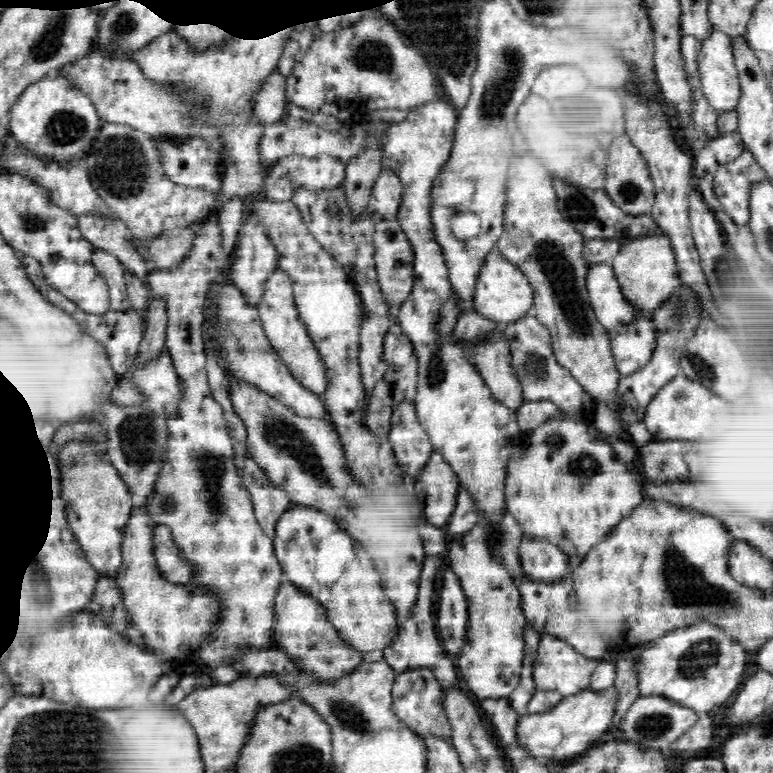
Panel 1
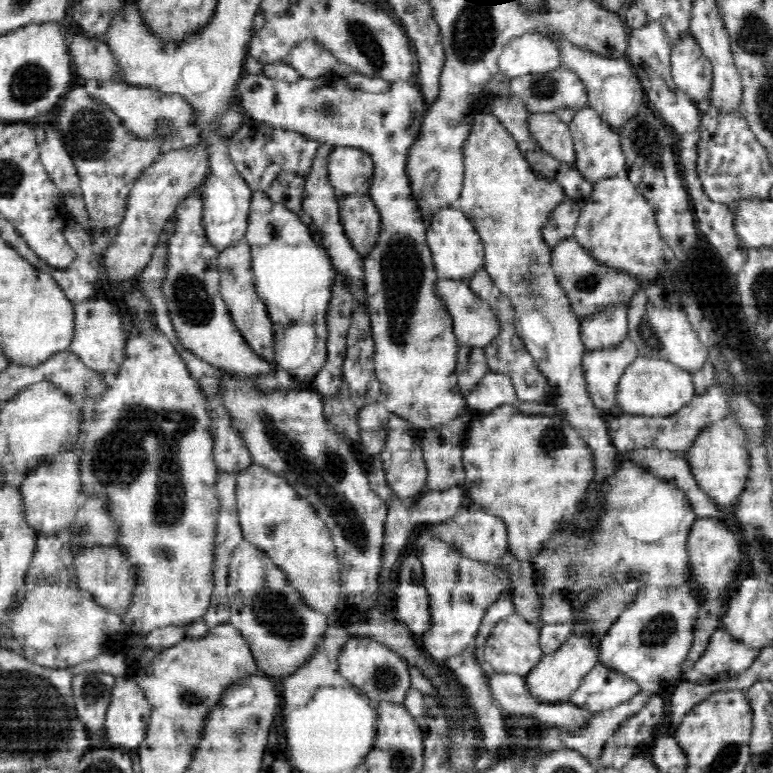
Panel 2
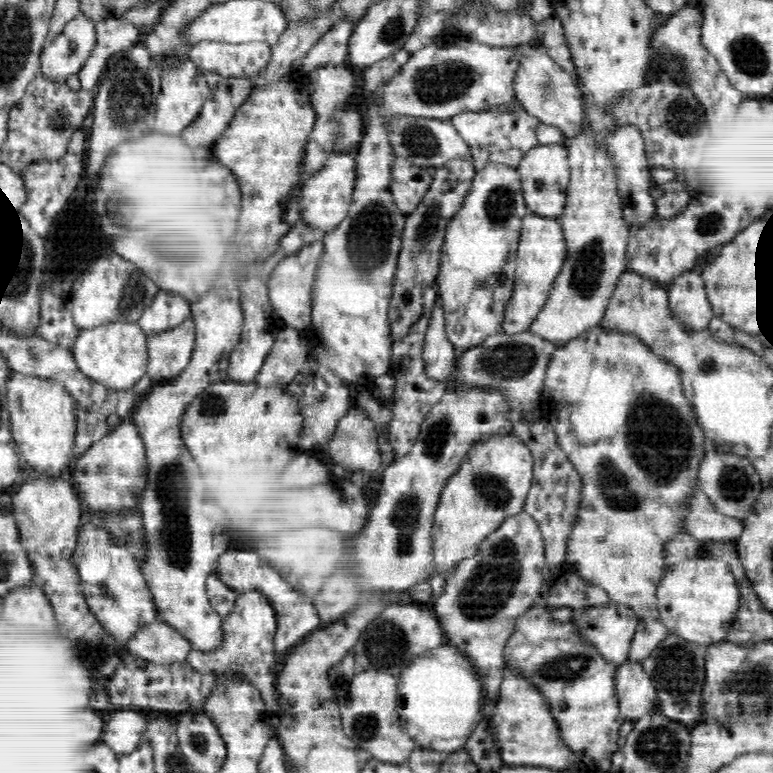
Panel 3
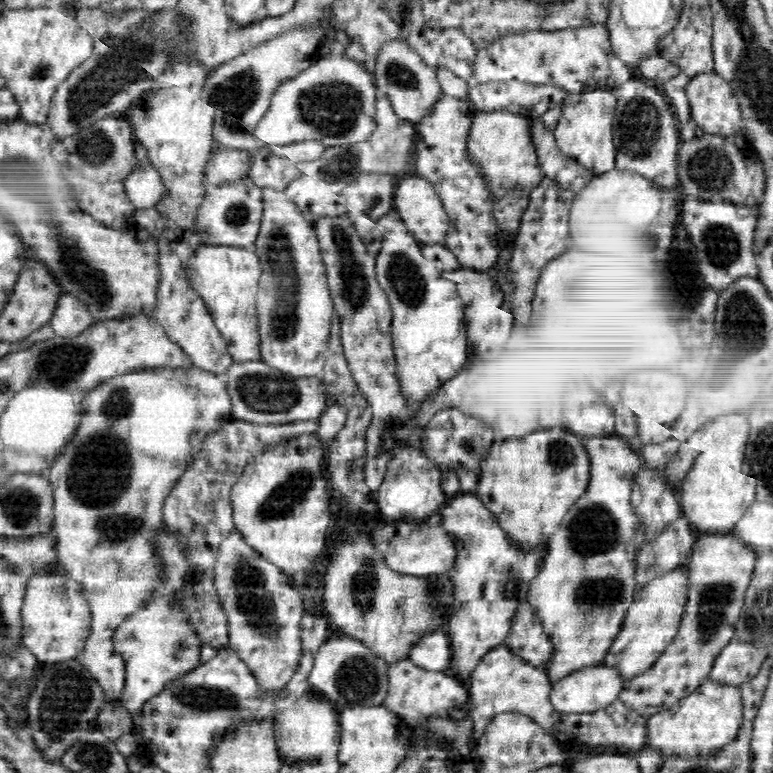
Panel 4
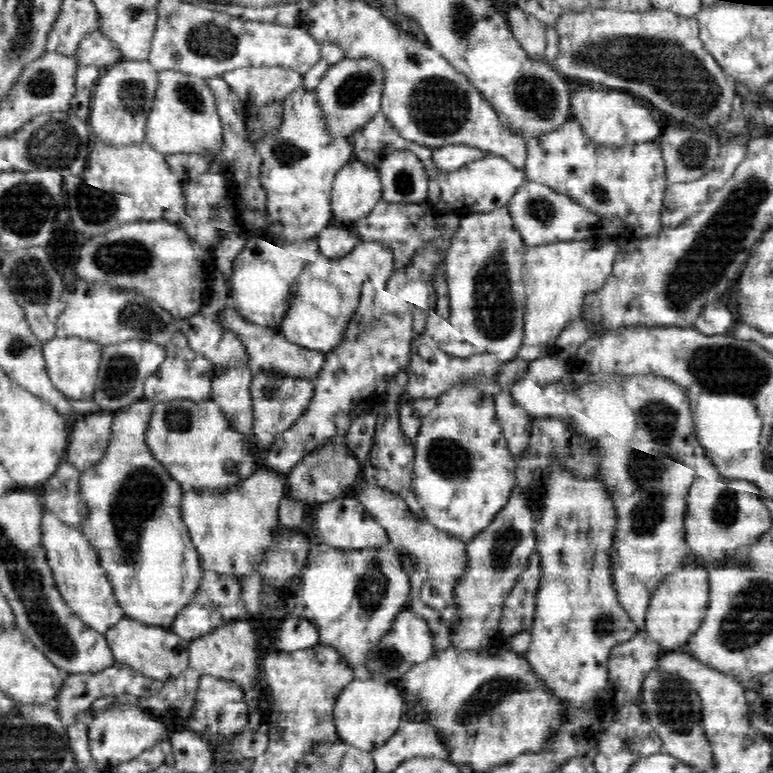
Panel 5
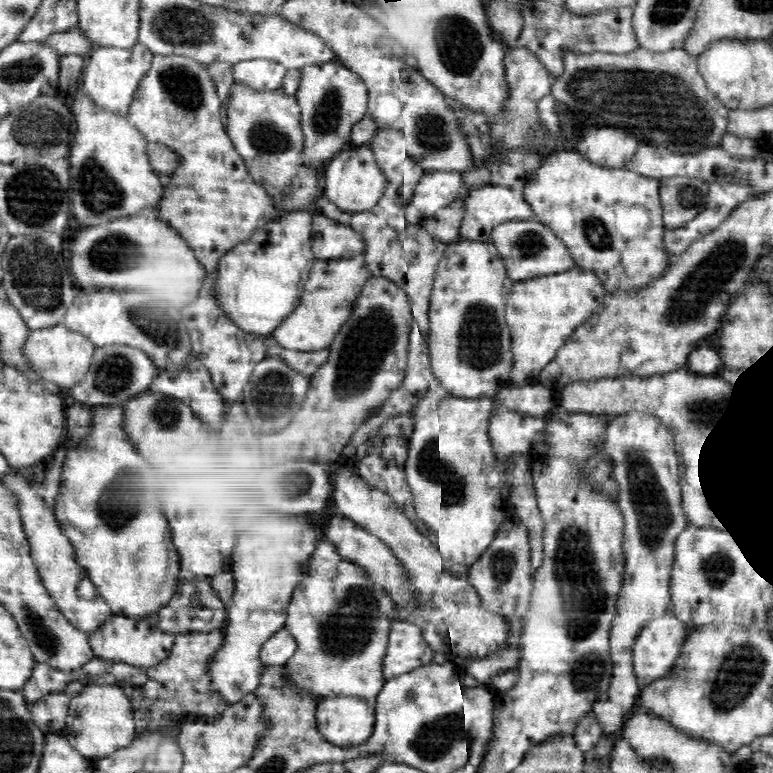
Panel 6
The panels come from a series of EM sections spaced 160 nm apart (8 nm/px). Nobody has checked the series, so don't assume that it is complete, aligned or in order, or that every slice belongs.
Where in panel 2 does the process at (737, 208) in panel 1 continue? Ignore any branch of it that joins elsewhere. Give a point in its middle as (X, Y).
(734, 166)

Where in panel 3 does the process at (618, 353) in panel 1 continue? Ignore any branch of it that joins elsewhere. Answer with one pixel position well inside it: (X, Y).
(167, 310)

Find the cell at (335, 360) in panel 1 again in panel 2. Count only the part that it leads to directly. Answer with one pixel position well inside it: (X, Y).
(294, 276)

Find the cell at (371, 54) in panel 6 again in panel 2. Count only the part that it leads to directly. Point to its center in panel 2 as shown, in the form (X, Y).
(416, 354)

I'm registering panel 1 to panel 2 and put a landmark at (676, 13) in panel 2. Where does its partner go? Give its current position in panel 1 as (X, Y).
(707, 32)

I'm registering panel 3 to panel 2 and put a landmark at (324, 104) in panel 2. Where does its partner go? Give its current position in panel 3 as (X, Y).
(454, 78)

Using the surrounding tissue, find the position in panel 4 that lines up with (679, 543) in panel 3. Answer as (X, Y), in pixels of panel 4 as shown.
(74, 566)

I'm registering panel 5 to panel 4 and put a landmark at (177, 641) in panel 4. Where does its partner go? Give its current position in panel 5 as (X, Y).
(563, 631)

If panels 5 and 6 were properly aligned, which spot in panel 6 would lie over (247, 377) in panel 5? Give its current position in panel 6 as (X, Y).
(247, 385)

